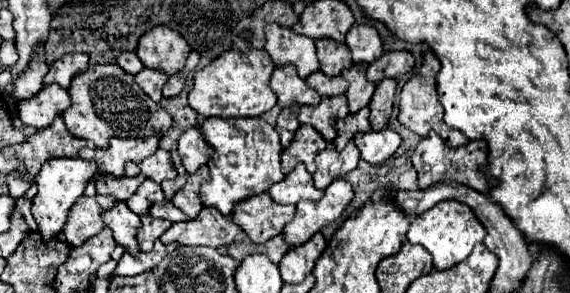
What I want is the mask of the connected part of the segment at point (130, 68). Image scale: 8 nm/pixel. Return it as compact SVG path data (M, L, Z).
M122 53L122 55L116 59L116 63L118 63L126 73L134 73L134 75L140 73L142 67L144 67L136 53Z

